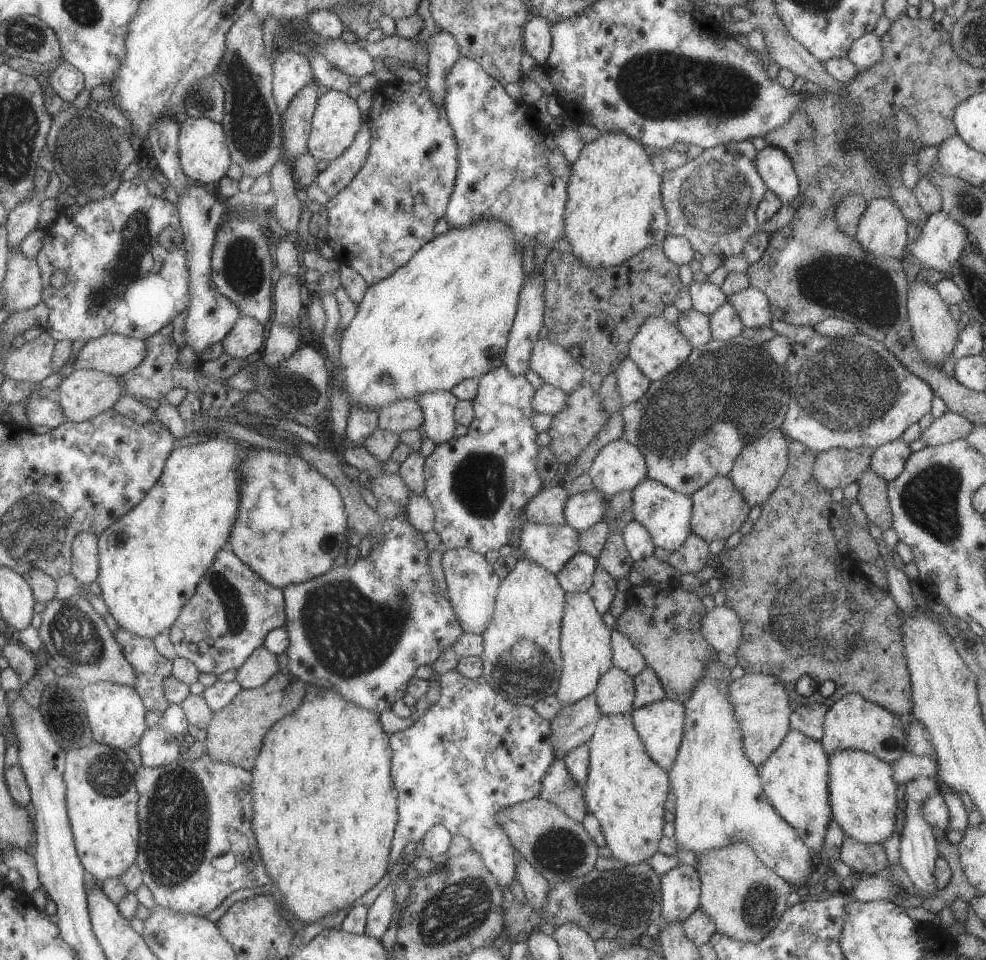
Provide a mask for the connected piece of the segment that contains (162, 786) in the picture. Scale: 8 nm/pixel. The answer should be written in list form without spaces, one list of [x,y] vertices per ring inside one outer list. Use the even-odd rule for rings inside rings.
[[[207,753],[192,761],[177,759],[160,767],[138,767],[134,774],[138,794],[138,851],[134,863],[142,874],[142,886],[155,904],[173,912],[205,915],[217,908],[223,899],[238,888],[262,888],[271,891],[267,869],[263,868],[260,852],[251,832],[252,774],[244,768],[215,762]],[[232,852],[235,864],[229,871],[211,866],[211,859]]]

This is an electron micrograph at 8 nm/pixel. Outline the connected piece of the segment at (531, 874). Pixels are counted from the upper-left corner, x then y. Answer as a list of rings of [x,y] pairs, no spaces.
[[[517,851],[514,852],[514,865],[516,879],[524,892],[525,901],[542,913],[549,883]]]

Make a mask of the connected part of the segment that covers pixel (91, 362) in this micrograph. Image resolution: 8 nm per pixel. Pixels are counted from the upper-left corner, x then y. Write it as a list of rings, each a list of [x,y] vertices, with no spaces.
[[[120,334],[103,335],[88,340],[77,353],[71,366],[75,371],[91,369],[121,377],[143,360],[145,351],[144,340]]]

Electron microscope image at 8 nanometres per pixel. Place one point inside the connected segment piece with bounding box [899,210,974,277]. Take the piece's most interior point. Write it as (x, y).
(942, 240)

